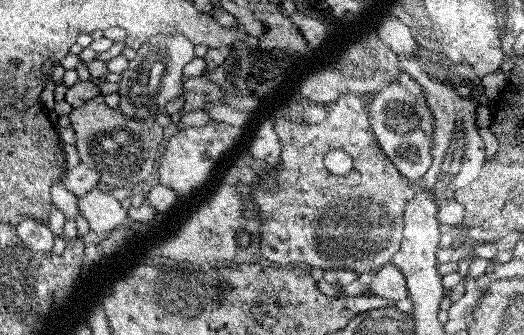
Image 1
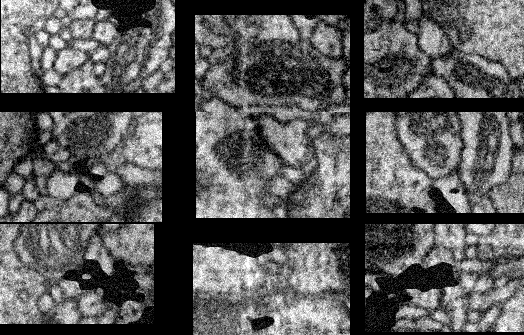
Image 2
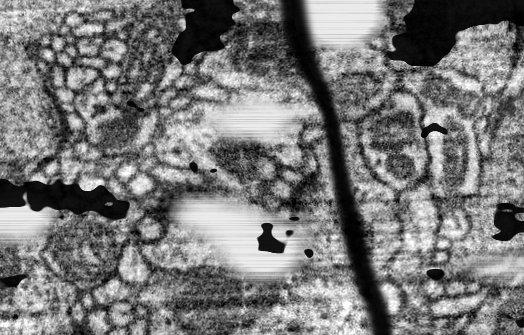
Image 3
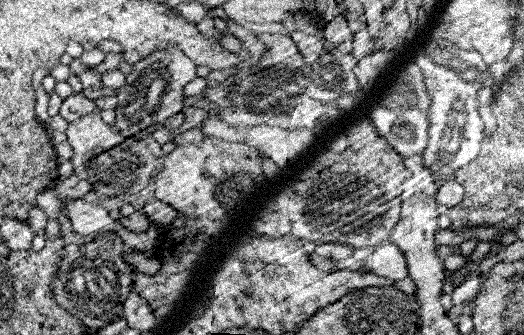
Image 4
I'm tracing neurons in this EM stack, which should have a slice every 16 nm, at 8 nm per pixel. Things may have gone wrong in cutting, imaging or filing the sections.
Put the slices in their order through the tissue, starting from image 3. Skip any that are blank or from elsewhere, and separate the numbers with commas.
3, 2, 4, 1

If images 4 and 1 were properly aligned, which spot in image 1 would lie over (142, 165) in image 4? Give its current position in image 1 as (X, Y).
(146, 150)

